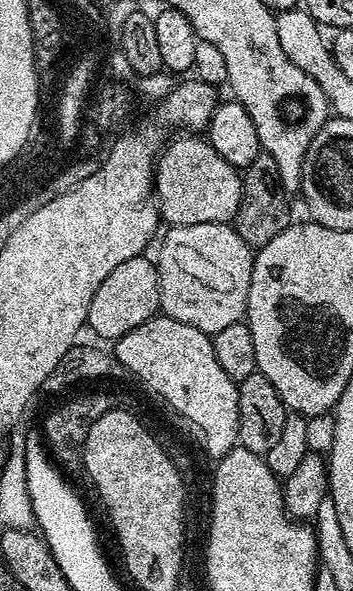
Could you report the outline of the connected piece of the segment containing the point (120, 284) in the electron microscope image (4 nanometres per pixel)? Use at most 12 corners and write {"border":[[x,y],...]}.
{"border":[[121,262],[93,294],[86,327],[114,342],[160,311],[159,270]]}

